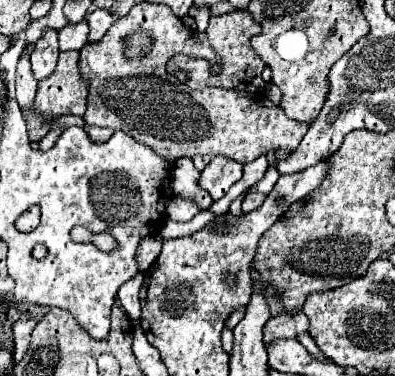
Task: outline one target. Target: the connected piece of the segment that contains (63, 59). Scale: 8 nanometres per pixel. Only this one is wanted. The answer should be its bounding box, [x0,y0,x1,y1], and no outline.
[25,51,87,141]

